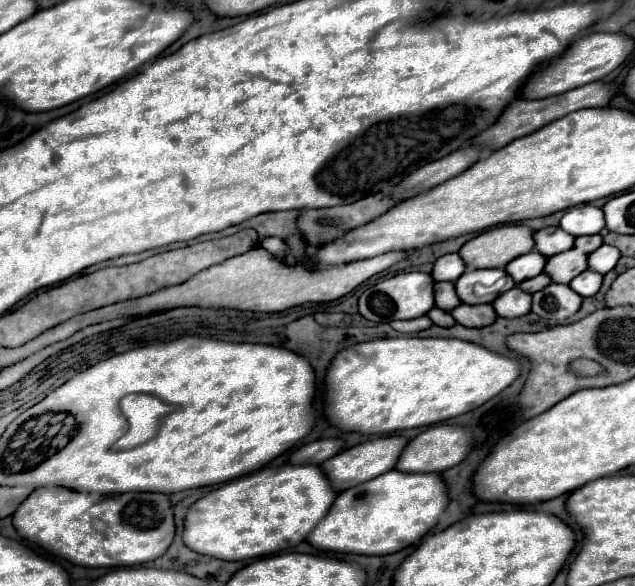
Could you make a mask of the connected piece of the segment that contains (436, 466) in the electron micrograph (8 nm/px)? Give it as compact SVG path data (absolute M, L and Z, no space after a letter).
M435 425L427 431L419 433L405 445L401 459L397 461L399 471L421 471L421 473L443 473L455 465L459 465L471 447L471 433L459 425Z

